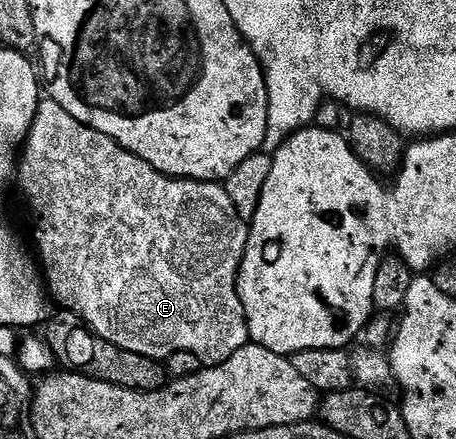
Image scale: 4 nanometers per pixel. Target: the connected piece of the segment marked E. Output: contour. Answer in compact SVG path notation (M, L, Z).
M42 98L35 121L25 138L25 145L19 155L19 170L16 182L21 183L21 195L29 206L29 215L33 218L33 239L37 242L36 258L43 272L43 283L48 294L58 304L58 308L74 311L78 320L101 339L111 341L111 345L119 345L119 349L127 349L131 353L143 353L143 357L162 361L182 351L195 353L205 367L214 367L231 353L243 349L250 342L249 326L241 298L237 292L237 278L241 272L241 262L249 240L249 223L239 217L239 209L226 193L221 183L200 183L198 179L174 179L172 175L159 173L147 161L135 157L127 149L123 149L111 137L75 121L67 109L59 105L59 101Z

